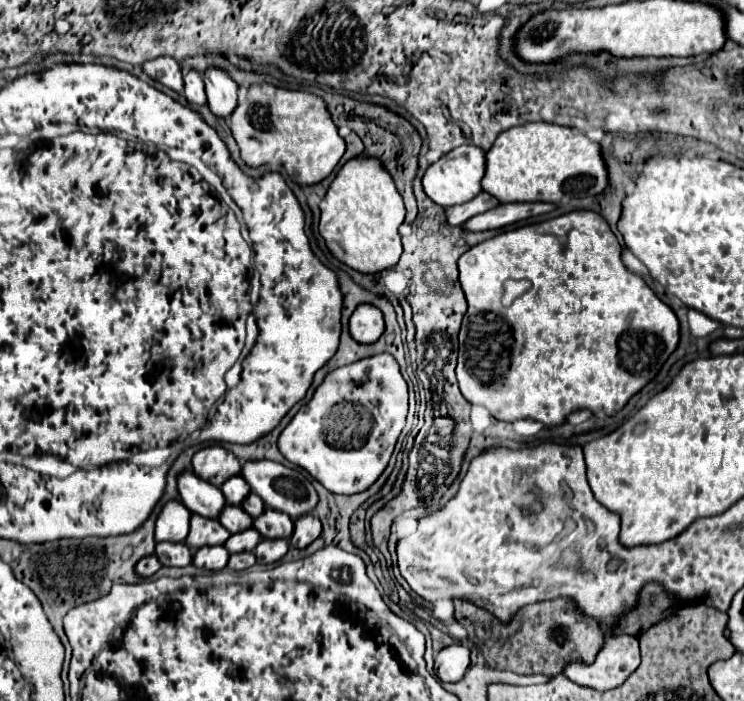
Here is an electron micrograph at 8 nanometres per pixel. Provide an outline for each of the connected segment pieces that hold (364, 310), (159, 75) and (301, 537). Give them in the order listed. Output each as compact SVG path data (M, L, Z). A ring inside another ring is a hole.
M370 303L358 305L350 317L350 333L360 343L374 343L384 331L382 311Z
M156 57L152 61L144 61L142 69L156 81L164 83L166 87L182 93L184 91L184 81L182 81L182 71L180 71L180 65L174 57Z
M304 515L294 521L294 533L290 537L290 545L296 549L306 549L316 537L322 533L322 523L314 515Z

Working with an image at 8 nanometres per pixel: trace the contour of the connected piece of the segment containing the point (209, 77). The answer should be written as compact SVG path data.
M210 65L202 73L202 79L206 83L206 95L208 95L208 105L212 113L220 117L228 117L236 107L236 99L238 99L236 81L228 75L226 69L220 69L214 65Z

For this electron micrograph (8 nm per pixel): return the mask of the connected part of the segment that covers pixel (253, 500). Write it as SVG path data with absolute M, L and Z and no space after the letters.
M250 493L250 495L244 499L242 507L244 507L244 511L246 511L248 515L252 515L252 517L258 517L258 515L266 509L264 501L260 501L260 497L256 497L256 493Z

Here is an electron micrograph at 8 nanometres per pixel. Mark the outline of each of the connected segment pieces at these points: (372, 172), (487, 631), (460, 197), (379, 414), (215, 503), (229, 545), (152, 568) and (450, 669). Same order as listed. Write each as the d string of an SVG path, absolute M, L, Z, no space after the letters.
M364 153L362 157L352 157L350 161L346 161L340 167L330 189L326 191L320 203L320 211L322 211L320 235L324 237L332 255L338 257L342 263L346 263L348 267L360 273L378 273L398 263L402 255L402 241L400 241L398 227L404 223L406 207L404 207L404 199L396 189L396 183L392 181L392 175L384 169L384 165L380 165L380 159L368 157Z
M454 599L456 621L466 627L468 637L482 645L482 655L492 669L508 669L518 675L546 675L554 677L566 669L570 661L582 661L590 665L602 645L602 633L592 617L582 613L568 613L568 599L540 601L522 607L508 625L468 601Z
M474 145L456 147L452 153L444 155L440 161L432 163L422 179L426 195L436 201L440 207L452 207L470 201L482 191L482 177L484 177L484 149L476 149Z
M380 353L376 357L366 357L364 361L356 361L352 365L344 365L326 375L326 379L316 389L314 397L308 401L306 409L298 413L300 425L292 425L290 431L298 431L298 437L306 439L312 435L312 441L278 441L280 453L294 465L306 469L314 479L318 479L328 491L354 495L366 491L386 469L394 445L406 425L408 413L408 385L400 373L400 365L390 353Z
M184 471L178 477L178 491L180 491L182 503L192 513L208 519L218 519L218 515L222 513L226 505L222 491L214 485L208 485L200 477L196 477L192 471Z
M250 527L242 533L230 535L230 539L224 543L224 547L230 553L242 553L242 551L254 551L258 543L260 543L260 533L256 533L256 529Z
M150 555L150 557L144 557L144 559L140 559L140 561L136 563L136 573L138 573L140 577L150 577L150 575L154 575L160 567L162 567L162 565L160 565L158 557L156 557L156 555Z
M462 643L448 645L440 649L434 657L434 669L440 681L450 681L450 683L460 681L468 665L470 665L470 649Z

